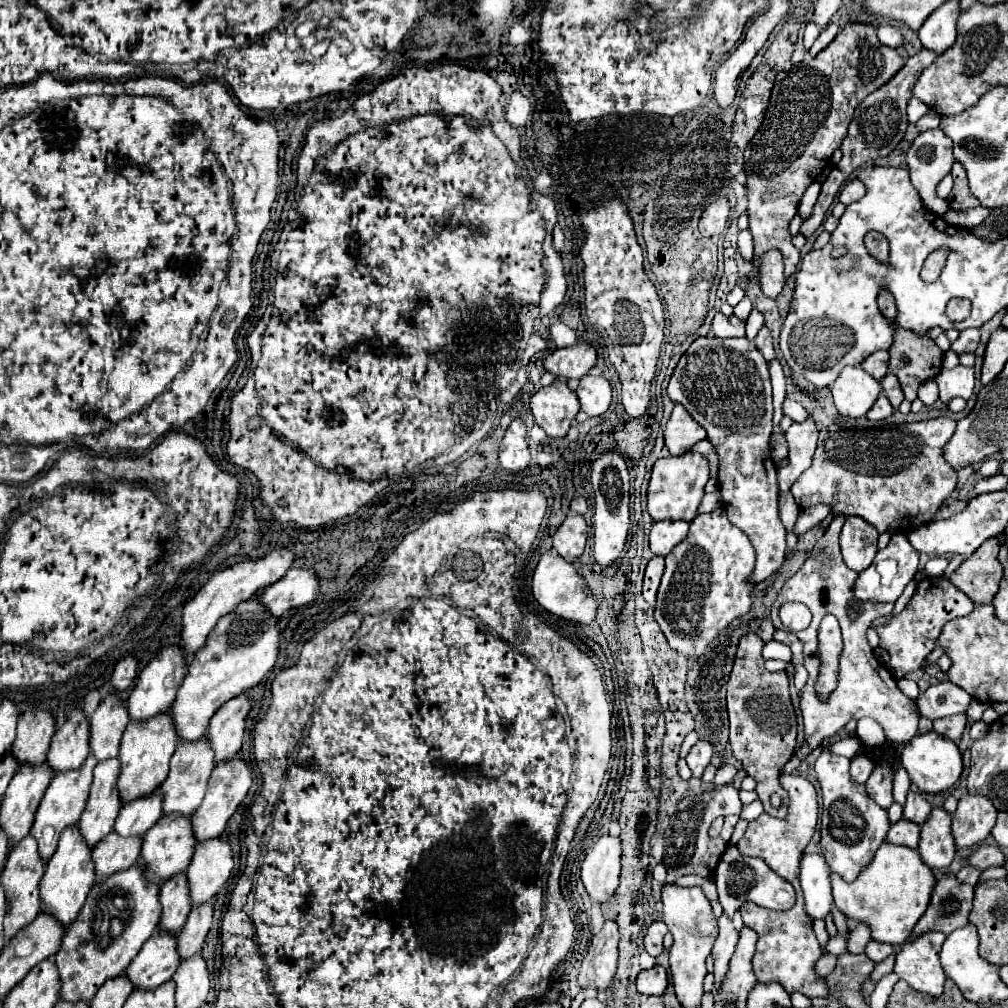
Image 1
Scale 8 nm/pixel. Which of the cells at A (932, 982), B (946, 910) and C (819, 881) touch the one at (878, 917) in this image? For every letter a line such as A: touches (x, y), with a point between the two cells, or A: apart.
A: touches (904, 942)
B: touches (925, 909)
C: touches (831, 887)

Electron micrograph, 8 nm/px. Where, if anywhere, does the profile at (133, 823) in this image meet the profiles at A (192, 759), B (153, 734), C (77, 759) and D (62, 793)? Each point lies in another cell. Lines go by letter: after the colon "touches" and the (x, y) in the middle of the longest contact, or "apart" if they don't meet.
A: touches (161, 803)
B: touches (140, 798)
C: apart
D: apart

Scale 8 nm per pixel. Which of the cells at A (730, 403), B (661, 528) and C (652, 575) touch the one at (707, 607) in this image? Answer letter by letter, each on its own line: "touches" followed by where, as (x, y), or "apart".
A: touches (747, 538)
B: touches (681, 541)
C: touches (660, 580)

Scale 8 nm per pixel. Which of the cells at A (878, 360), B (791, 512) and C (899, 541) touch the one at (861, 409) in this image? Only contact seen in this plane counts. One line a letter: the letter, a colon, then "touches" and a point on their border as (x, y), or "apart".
A: touches (869, 374)
B: apart
C: apart

